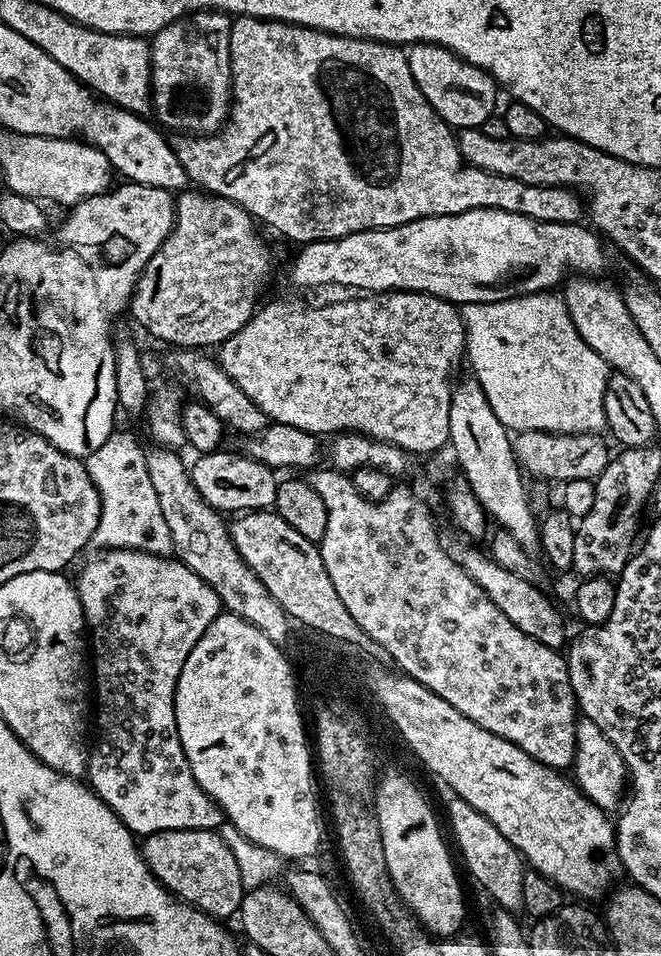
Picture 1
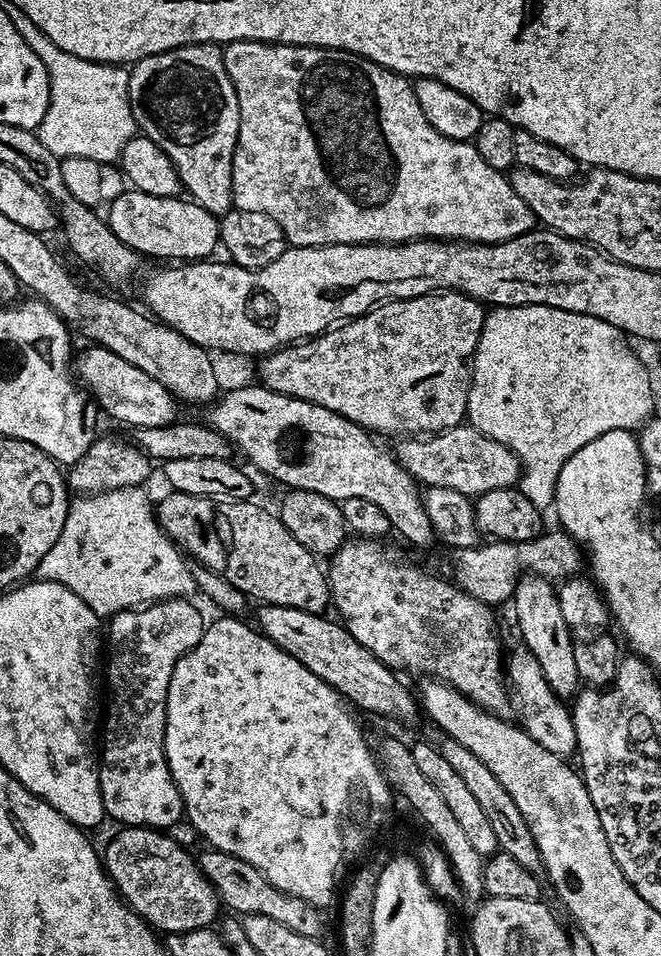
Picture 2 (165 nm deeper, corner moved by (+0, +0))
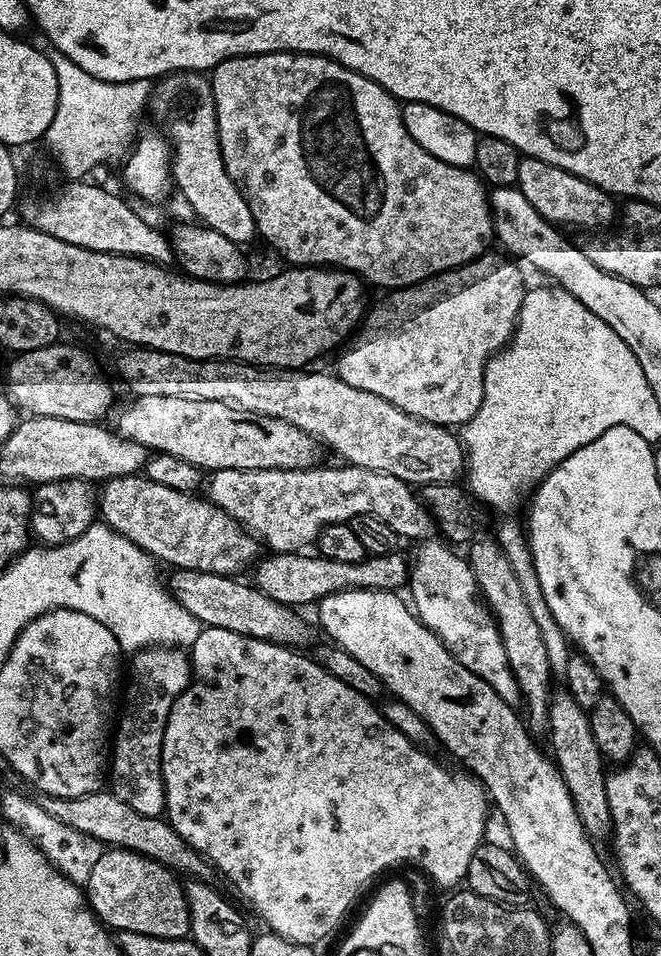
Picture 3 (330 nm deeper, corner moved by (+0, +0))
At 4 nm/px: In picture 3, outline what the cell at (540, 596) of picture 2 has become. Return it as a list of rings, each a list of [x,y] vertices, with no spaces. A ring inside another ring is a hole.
[[[567,690],[553,691],[548,702],[548,731],[546,739],[552,743],[551,755],[556,762],[556,769],[566,782],[566,790],[570,790],[570,798],[574,798],[574,806],[578,810],[578,818],[582,818],[582,826],[593,838],[607,837],[612,831],[610,818],[610,802],[606,802],[606,761],[598,750],[598,742],[594,742],[594,734],[590,730],[588,712],[574,700]]]

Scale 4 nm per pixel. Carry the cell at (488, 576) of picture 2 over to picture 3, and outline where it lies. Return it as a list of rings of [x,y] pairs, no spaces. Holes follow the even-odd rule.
[[[397,550],[390,554],[381,556],[365,555],[364,559],[358,562],[334,562],[330,558],[319,554],[313,556],[304,556],[303,551],[298,552],[272,552],[263,558],[257,559],[250,572],[250,583],[253,588],[258,589],[266,598],[274,598],[274,602],[286,604],[290,608],[299,609],[300,604],[319,602],[326,599],[335,592],[345,592],[351,588],[373,588],[375,592],[390,592],[400,590],[408,583],[408,573],[410,571],[410,560],[407,555],[403,556],[403,551]]]

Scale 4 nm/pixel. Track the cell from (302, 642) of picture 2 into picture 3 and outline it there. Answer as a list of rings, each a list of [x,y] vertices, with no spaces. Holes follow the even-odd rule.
[[[177,568],[171,574],[172,597],[186,610],[190,610],[190,614],[194,614],[194,618],[198,618],[201,625],[234,630],[250,638],[268,640],[272,644],[283,644],[297,650],[307,649],[307,644],[313,643],[312,628],[299,616],[301,613],[297,609],[274,602],[274,598],[266,598],[266,594],[253,588],[251,583],[244,581],[243,584],[240,581],[243,579],[185,568]]]

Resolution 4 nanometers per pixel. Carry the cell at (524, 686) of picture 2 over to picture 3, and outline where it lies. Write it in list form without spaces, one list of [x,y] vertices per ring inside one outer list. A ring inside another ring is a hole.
[[[440,538],[419,541],[415,548],[416,553],[411,553],[410,556],[410,571],[406,588],[407,591],[412,591],[410,604],[416,615],[431,632],[436,633],[436,637],[447,646],[448,652],[454,654],[454,658],[462,662],[466,670],[478,674],[478,678],[482,678],[482,682],[489,684],[508,704],[519,705],[522,700],[520,687],[508,665],[506,646],[502,646],[500,628],[496,624],[496,617],[492,615],[476,587],[476,575],[472,573],[471,564],[461,553],[460,556],[456,553],[459,551],[455,547],[449,546]]]

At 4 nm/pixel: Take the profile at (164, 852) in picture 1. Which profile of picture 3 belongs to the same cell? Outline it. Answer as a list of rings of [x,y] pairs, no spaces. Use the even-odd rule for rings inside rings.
[[[108,846],[98,858],[84,885],[85,896],[102,924],[113,931],[150,934],[151,937],[185,939],[189,934],[189,904],[183,883],[164,864],[132,852]]]

